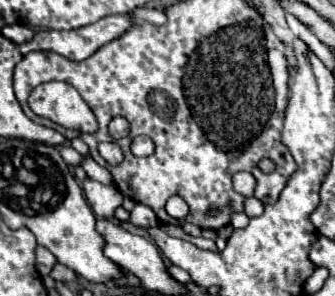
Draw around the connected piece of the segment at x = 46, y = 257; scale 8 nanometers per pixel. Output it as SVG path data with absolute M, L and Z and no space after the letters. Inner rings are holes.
M41 245L35 249L35 255L37 255L37 271L39 271L41 275L49 275L49 271L53 269L53 265L57 263L55 255L53 255L49 249L41 247Z

